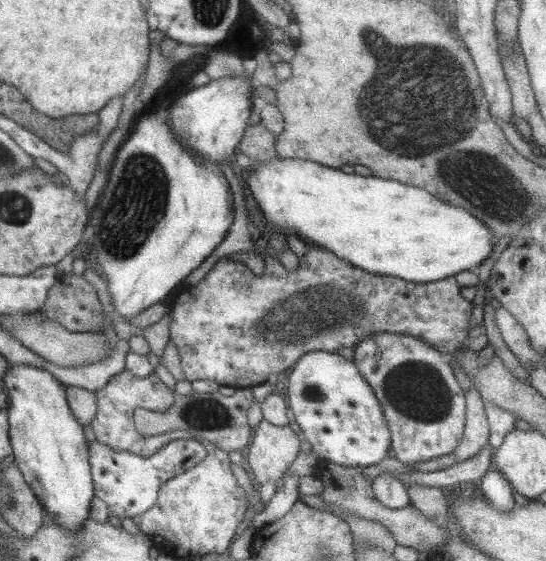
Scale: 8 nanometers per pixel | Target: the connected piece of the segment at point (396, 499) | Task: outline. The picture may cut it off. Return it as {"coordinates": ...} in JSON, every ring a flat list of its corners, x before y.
{"coordinates":[[382,472,371,481,373,496,388,509,402,509,410,503,406,486,391,472]]}

